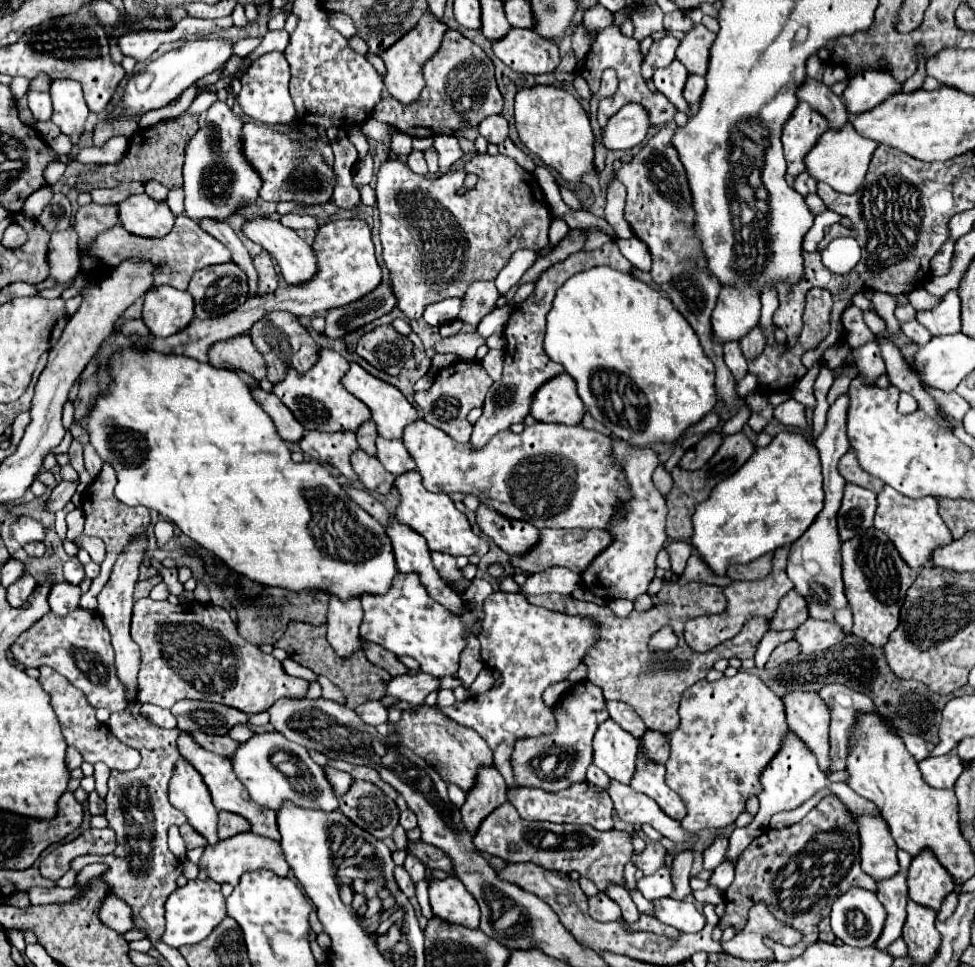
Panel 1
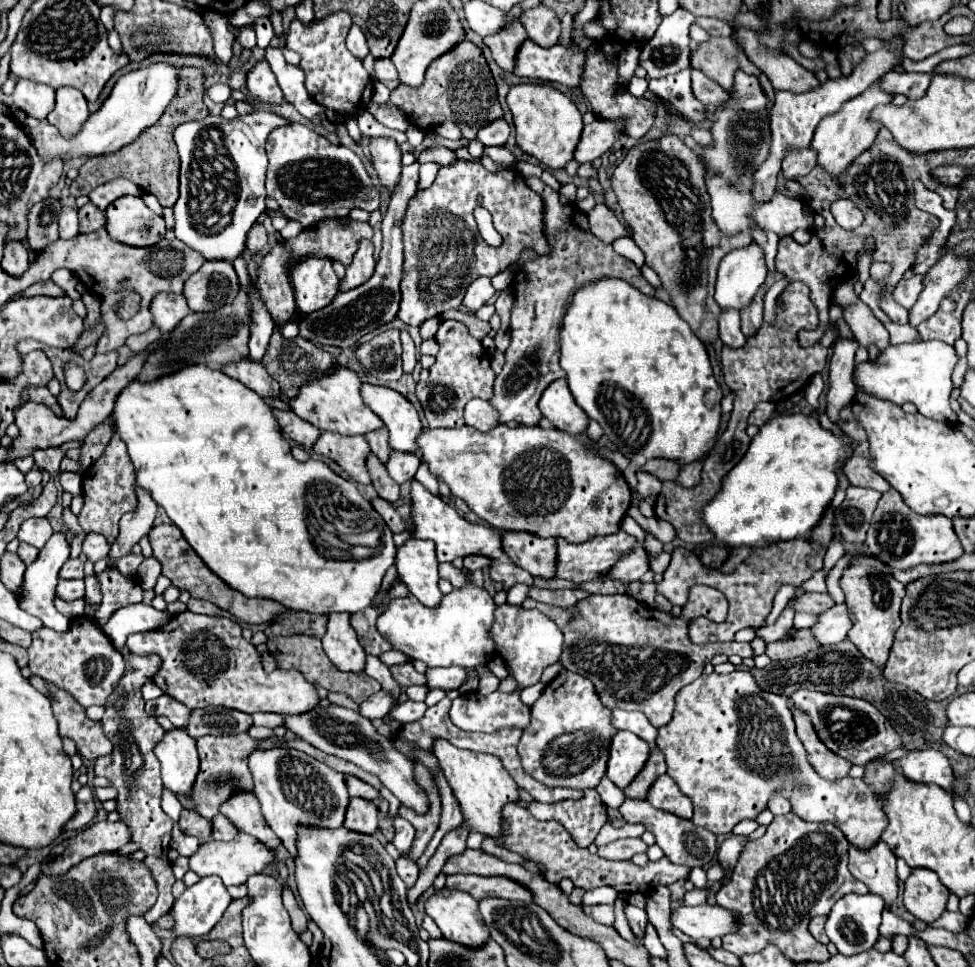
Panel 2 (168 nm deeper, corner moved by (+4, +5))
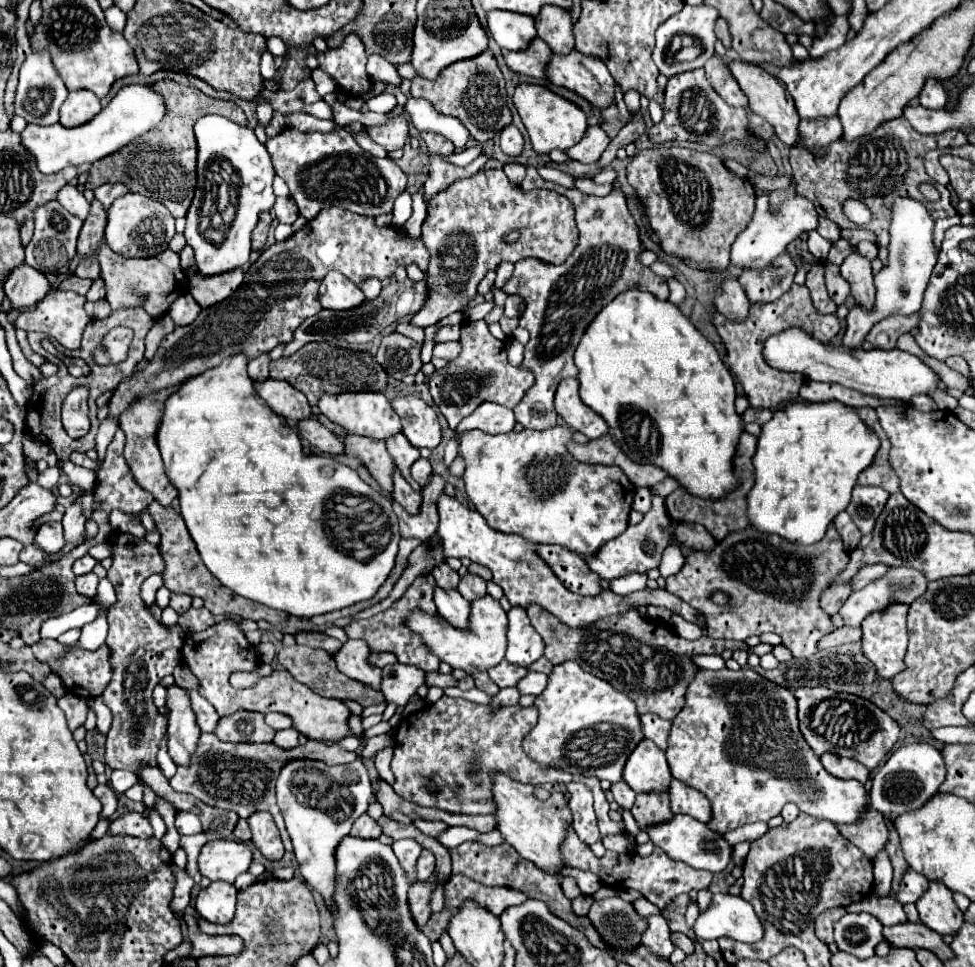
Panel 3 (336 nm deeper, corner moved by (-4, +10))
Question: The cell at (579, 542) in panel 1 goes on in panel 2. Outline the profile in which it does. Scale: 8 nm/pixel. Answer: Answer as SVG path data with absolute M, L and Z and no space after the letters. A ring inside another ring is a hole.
M620 530L610 536L594 536L580 544L572 544L564 538L556 538L556 542L556 578L578 584L606 574L610 564L618 560L618 552L626 552L626 548L634 544L634 536Z

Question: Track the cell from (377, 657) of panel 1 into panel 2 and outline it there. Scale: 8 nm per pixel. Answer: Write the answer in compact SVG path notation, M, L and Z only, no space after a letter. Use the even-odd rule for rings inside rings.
M406 662L406 664L396 664L396 666L390 668L390 672L392 672L392 678L394 678L402 688L408 688L408 686L412 686L412 684L422 684L422 674L418 674L410 662Z

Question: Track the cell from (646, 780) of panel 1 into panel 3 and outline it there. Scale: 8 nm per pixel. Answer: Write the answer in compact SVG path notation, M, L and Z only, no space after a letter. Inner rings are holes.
M672 779L670 785L670 805L674 813L686 813L702 823L708 823L712 817L712 807L708 797L698 789L676 779Z

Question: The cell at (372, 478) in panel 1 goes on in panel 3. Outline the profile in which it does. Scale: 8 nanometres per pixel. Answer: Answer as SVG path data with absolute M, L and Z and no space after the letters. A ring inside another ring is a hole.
M398 471L394 473L394 491L392 491L394 501L398 501L410 515L418 515L420 513L420 505L422 505L422 495L418 491L414 491L406 479L402 479L402 475L398 475Z

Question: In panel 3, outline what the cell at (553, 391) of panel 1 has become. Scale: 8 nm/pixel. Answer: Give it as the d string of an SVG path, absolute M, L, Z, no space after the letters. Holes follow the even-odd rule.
M570 377L564 379L558 385L556 391L556 411L558 415L576 431L584 433L590 441L592 439L600 439L608 433L608 425L606 421L596 413L590 411L590 407L586 407L578 395L578 379Z

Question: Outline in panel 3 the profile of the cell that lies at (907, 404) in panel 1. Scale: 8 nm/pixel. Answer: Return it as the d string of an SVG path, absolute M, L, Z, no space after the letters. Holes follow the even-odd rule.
M916 395L914 399L910 399L910 405L918 411L936 411L936 403L928 395Z

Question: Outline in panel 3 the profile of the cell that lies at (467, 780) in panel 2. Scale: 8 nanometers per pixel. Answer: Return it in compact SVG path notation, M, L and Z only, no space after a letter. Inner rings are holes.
M498 773L494 775L492 791L494 803L498 807L498 811L494 813L498 821L498 831L504 835L506 843L512 845L526 861L534 863L544 873L560 875L560 871L566 867L560 845L564 843L566 831L572 825L572 813L564 799L564 793L560 791L560 785L546 783L546 787L534 787Z

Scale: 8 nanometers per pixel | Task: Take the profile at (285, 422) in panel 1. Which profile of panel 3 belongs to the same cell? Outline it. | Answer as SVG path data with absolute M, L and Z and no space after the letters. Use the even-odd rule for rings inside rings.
M306 419L298 423L300 435L310 441L310 445L318 447L322 453L330 455L342 455L344 453L344 443L338 439L330 429L326 429L318 419Z

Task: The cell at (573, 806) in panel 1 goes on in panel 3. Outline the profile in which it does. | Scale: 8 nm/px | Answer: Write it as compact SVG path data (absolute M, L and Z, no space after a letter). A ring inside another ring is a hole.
M568 783L568 805L574 815L574 831L586 845L600 841L596 815L592 807L592 791L584 783Z

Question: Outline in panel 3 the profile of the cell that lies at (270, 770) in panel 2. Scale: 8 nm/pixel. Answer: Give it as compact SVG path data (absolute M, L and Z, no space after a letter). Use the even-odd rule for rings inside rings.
M362 759L348 765L328 767L322 761L290 761L282 767L276 781L278 807L290 833L298 869L304 881L322 895L324 905L334 913L334 881L336 881L336 847L350 833L352 823L368 811L372 789Z

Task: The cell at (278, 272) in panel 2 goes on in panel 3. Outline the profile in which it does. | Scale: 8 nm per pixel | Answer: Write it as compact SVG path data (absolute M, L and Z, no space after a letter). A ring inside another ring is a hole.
M338 207L322 209L302 231L268 247L258 261L250 265L244 283L234 295L214 307L202 309L192 325L176 327L166 335L154 359L118 385L110 401L110 415L120 417L142 391L158 391L182 383L220 365L226 357L242 353L254 359L282 343L290 343L300 323L322 309L318 303L318 287L328 271L340 271L360 285L370 277L384 281L392 277L398 267L408 265L418 265L422 273L426 273L428 261L430 253L422 239L410 239L402 227L378 227L374 219Z

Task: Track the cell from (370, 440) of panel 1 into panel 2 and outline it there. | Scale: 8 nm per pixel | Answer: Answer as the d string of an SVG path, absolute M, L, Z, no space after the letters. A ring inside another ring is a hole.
M378 428L378 430L372 430L372 432L366 432L364 434L366 442L370 444L370 450L374 456L378 456L380 462L386 462L388 456L390 456L390 446L388 446L388 432L386 428Z

